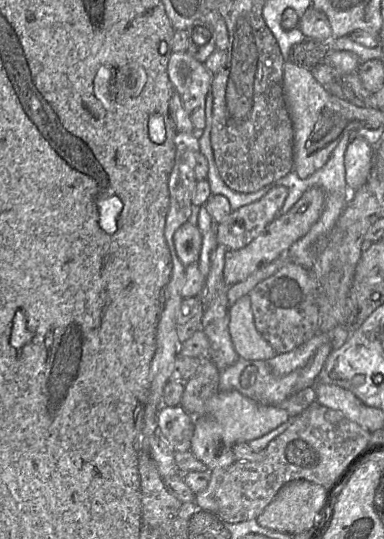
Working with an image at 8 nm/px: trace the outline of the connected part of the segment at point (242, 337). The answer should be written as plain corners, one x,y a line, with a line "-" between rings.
249,294
229,306
228,315
231,340
239,357
268,360
275,356
275,350
256,329

